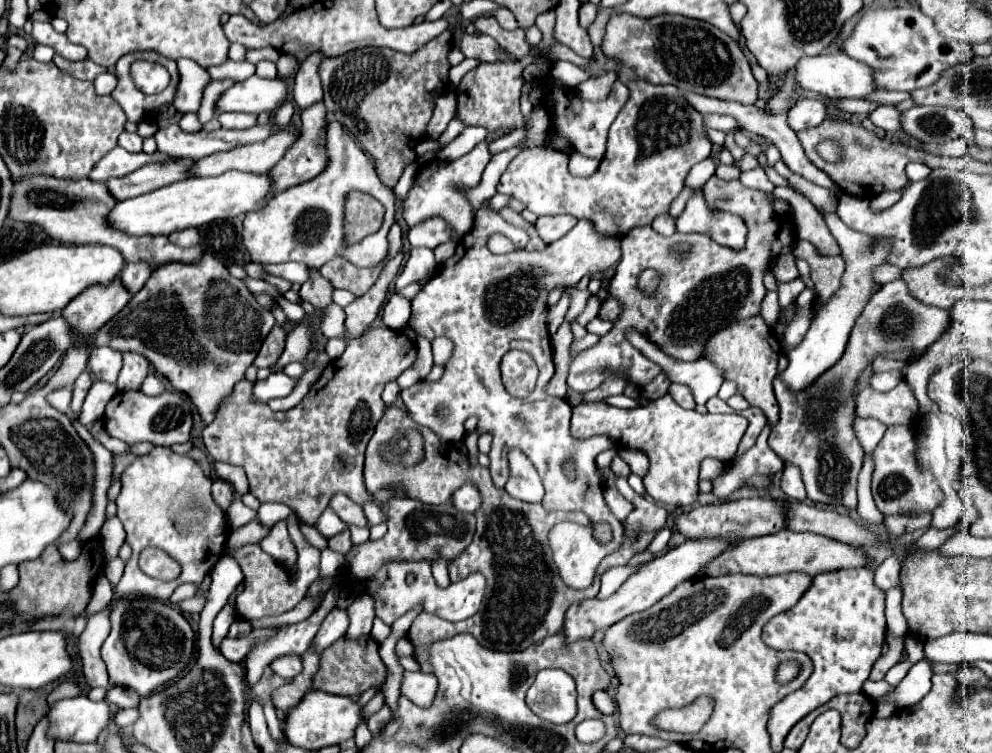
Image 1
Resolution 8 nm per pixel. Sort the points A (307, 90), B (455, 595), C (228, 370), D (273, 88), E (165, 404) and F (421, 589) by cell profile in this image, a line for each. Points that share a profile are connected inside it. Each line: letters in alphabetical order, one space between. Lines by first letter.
A
B F
C
D
E

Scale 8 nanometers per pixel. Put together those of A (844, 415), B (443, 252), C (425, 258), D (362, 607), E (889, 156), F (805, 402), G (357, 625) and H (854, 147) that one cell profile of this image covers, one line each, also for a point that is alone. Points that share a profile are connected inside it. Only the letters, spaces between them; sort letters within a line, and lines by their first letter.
A F
B
C
D G
E H

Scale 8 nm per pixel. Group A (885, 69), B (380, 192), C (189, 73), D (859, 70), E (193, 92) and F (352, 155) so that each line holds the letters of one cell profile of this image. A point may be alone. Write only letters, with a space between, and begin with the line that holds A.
A
B F
C E
D

